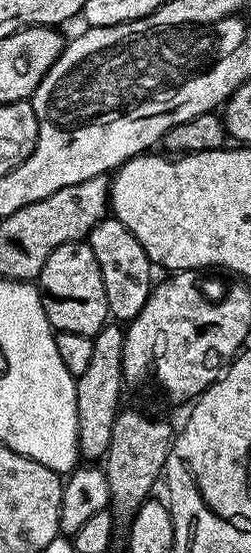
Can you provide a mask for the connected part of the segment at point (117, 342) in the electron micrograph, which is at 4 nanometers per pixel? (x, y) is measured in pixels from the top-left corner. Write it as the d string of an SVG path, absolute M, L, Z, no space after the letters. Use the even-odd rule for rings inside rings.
M107 322L92 336L92 358L85 373L76 376L76 421L78 422L78 454L86 461L105 460L106 450L112 441L112 425L120 410L118 398L122 395L122 353L124 351L125 330L117 322Z

